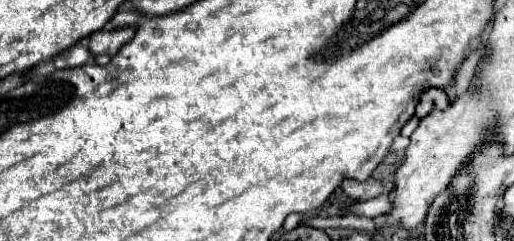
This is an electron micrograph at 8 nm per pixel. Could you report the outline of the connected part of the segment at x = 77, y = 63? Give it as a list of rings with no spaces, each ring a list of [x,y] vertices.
[[[77,43],[67,53],[57,55],[53,65],[55,65],[55,69],[73,69],[73,67],[81,67],[81,65],[85,65],[89,61],[91,61],[91,55],[89,55],[87,47]]]

